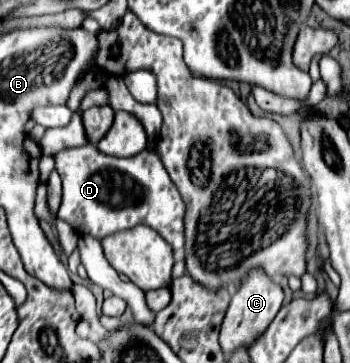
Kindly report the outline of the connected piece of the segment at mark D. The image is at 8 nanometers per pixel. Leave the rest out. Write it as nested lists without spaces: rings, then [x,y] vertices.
[[[86,144],[86,146],[68,148],[64,152],[54,154],[54,162],[56,162],[54,170],[60,174],[62,186],[64,186],[58,218],[68,222],[78,234],[90,234],[102,240],[108,234],[114,234],[138,224],[148,224],[174,248],[176,260],[184,256],[184,210],[186,208],[178,194],[178,188],[174,186],[164,164],[154,152],[144,150],[132,158],[114,158],[114,156],[104,156],[96,146]]]

